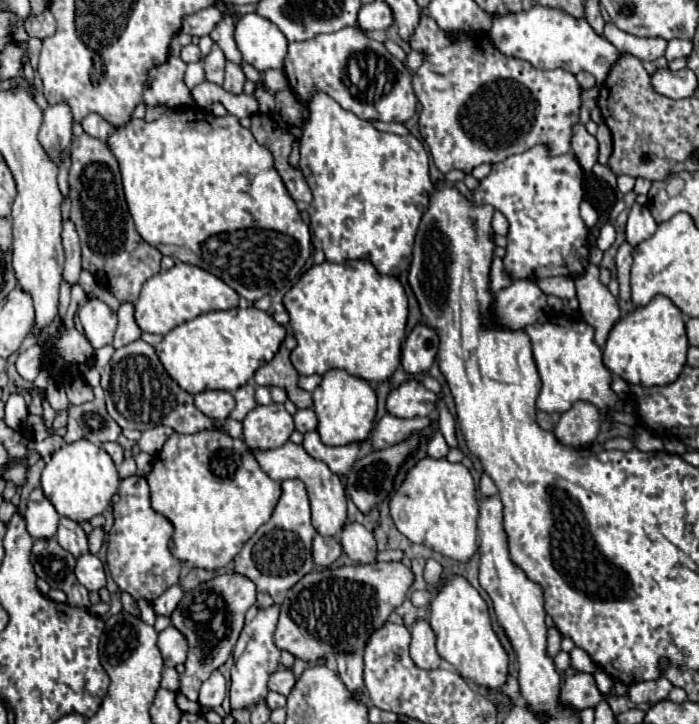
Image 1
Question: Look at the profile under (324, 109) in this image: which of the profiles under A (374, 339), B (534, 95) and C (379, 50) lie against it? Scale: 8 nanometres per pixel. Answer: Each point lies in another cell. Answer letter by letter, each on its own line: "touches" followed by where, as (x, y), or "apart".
A: touches (367, 261)
B: touches (426, 148)
C: touches (339, 105)

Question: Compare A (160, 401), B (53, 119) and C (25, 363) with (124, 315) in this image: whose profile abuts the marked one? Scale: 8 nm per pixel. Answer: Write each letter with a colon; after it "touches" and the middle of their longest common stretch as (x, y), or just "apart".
A: touches (128, 343)
B: apart
C: apart

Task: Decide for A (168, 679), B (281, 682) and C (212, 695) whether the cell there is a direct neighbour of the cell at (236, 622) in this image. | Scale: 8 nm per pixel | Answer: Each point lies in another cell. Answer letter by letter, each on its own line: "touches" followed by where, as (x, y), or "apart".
A: touches (179, 682)
B: apart
C: touches (203, 682)

